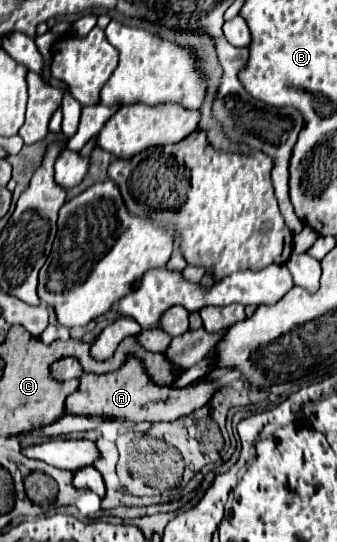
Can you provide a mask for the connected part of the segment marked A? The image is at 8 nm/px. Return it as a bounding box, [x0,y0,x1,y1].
[65,359,219,421]

